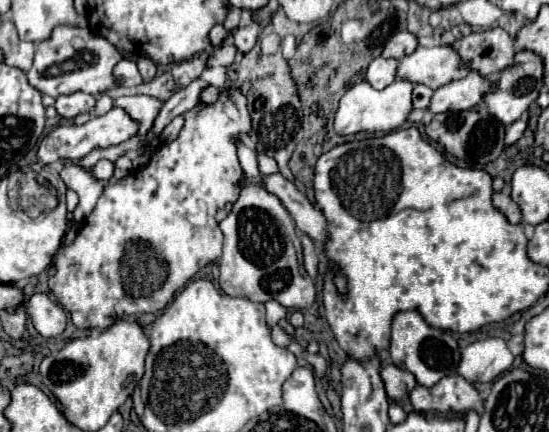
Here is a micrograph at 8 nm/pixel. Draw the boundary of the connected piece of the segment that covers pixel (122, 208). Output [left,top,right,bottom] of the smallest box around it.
[48,90,250,330]

